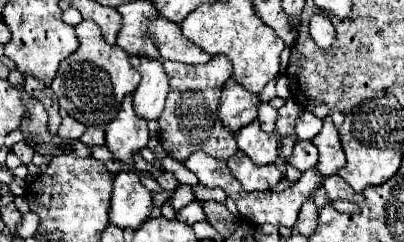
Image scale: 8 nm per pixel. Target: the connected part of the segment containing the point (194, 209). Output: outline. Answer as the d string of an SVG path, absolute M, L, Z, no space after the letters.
M190 202L188 206L184 206L182 210L176 212L176 220L182 220L184 224L196 224L196 222L206 220L206 214L204 214L204 210L202 210L200 204Z

